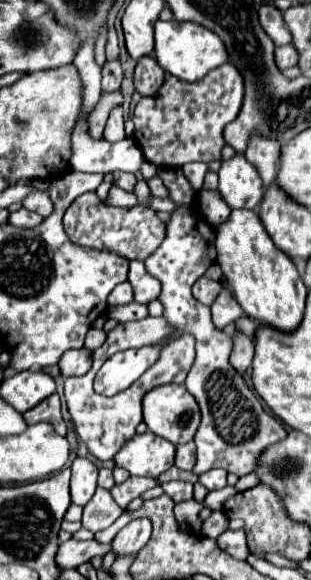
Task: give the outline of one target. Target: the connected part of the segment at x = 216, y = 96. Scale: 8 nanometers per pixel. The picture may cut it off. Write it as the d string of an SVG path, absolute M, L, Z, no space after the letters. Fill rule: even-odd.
M225 62L213 68L199 82L183 82L167 74L155 96L143 98L133 114L135 140L145 154L145 160L157 168L181 168L189 162L221 160L225 146L223 128L237 118L243 102L243 78L239 70Z

